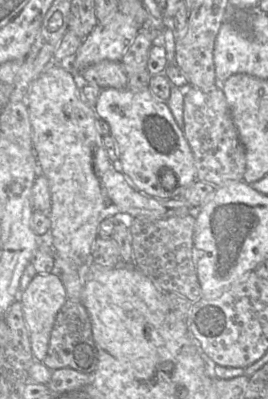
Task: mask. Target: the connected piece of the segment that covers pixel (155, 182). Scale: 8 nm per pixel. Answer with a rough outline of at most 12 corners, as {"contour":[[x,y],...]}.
{"contour":[[148,87],[103,89],[134,189],[182,198],[195,159],[167,104]]}

